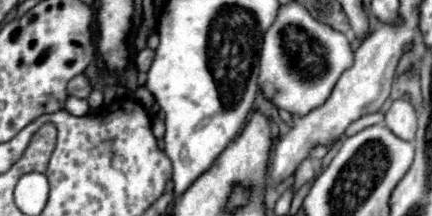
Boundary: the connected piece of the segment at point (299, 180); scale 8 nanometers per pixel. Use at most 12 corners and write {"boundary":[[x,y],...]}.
{"boundary":[[302,161],[294,175],[294,193],[314,177],[314,163]]}

